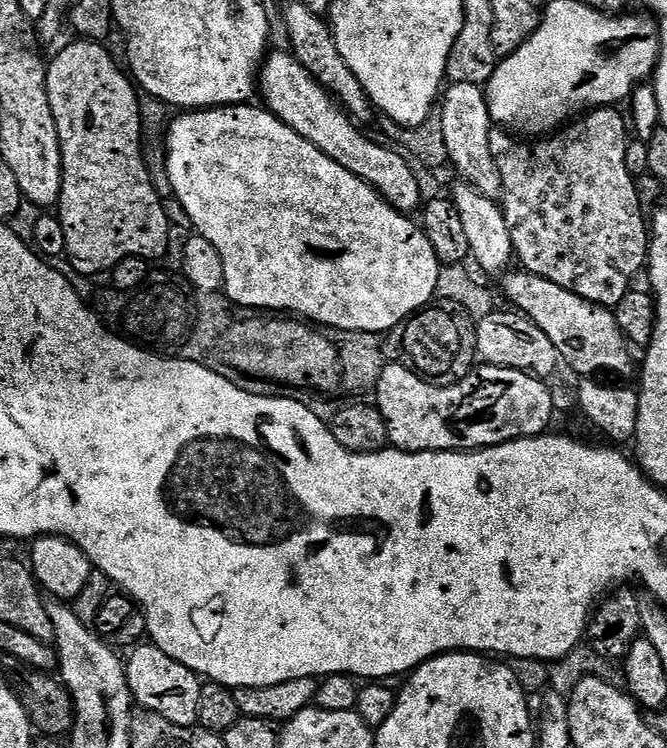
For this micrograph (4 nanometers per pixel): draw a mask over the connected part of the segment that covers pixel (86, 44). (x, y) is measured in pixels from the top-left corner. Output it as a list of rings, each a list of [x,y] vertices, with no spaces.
[[[83,38],[76,42],[66,45],[50,60],[46,86],[64,159],[58,215],[66,234],[66,256],[78,274],[96,278],[99,272],[111,273],[118,262],[131,256],[153,258],[162,255],[168,248],[168,216],[164,213],[165,201],[155,193],[144,165],[139,98],[133,81],[123,67],[120,69],[112,61],[103,43]]]

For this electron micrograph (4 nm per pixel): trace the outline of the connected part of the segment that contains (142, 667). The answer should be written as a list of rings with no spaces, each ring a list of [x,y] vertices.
[[[137,643],[129,652],[132,653],[126,656],[126,667],[128,689],[132,691],[133,701],[145,712],[162,714],[166,722],[174,722],[178,726],[187,728],[193,727],[198,721],[201,677],[186,666],[182,666],[182,662],[170,658],[170,654],[166,654],[154,643]]]

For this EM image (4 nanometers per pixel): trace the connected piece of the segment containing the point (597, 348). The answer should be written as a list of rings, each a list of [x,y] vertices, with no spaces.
[[[509,271],[503,277],[504,296],[512,303],[509,305],[532,320],[534,326],[538,326],[538,330],[542,330],[542,334],[554,342],[561,361],[565,365],[569,364],[577,372],[577,377],[592,378],[600,371],[631,370],[633,349],[622,334],[611,307],[590,302],[570,290],[562,290],[562,286],[532,272],[515,271]]]

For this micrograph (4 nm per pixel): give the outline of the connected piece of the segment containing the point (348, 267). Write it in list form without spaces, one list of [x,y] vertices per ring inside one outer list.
[[[251,103],[237,104],[231,108],[206,108],[188,110],[171,121],[166,128],[167,160],[170,181],[175,192],[175,203],[184,207],[188,220],[195,231],[206,242],[212,243],[214,250],[222,254],[224,267],[224,287],[222,292],[233,305],[241,304],[244,308],[268,308],[271,304],[280,304],[281,313],[295,314],[307,318],[325,328],[340,328],[342,331],[375,332],[385,334],[392,327],[403,325],[409,316],[433,303],[436,287],[440,284],[439,258],[434,254],[434,246],[430,246],[428,235],[423,227],[416,224],[405,213],[399,212],[384,201],[383,196],[367,184],[362,178],[350,174],[338,162],[334,162],[318,146],[314,146],[302,134],[290,130],[274,113],[263,106],[252,108]]]

